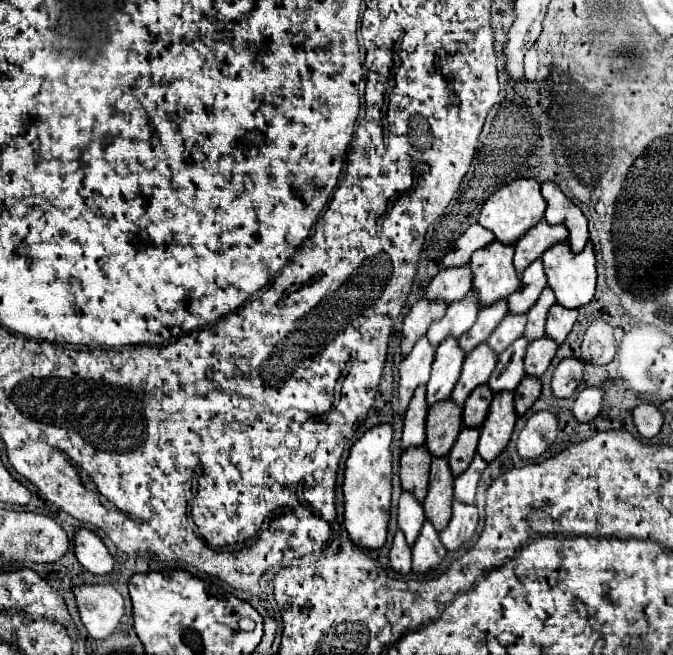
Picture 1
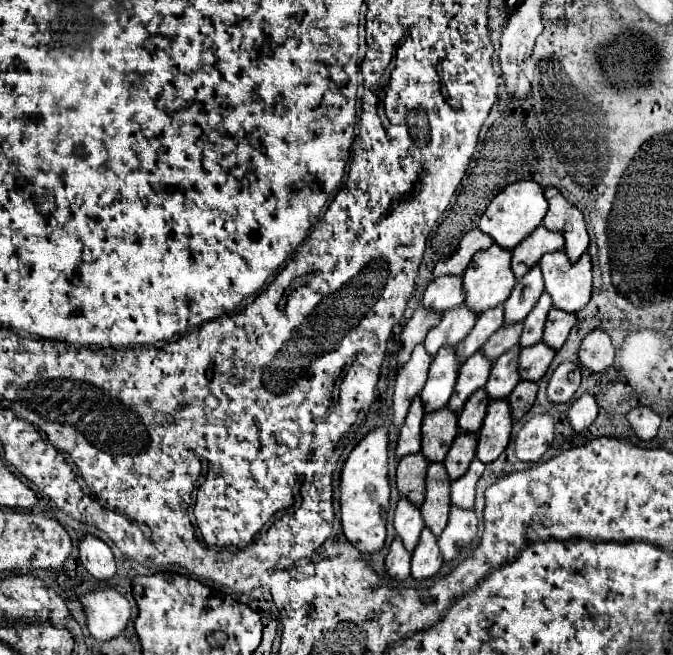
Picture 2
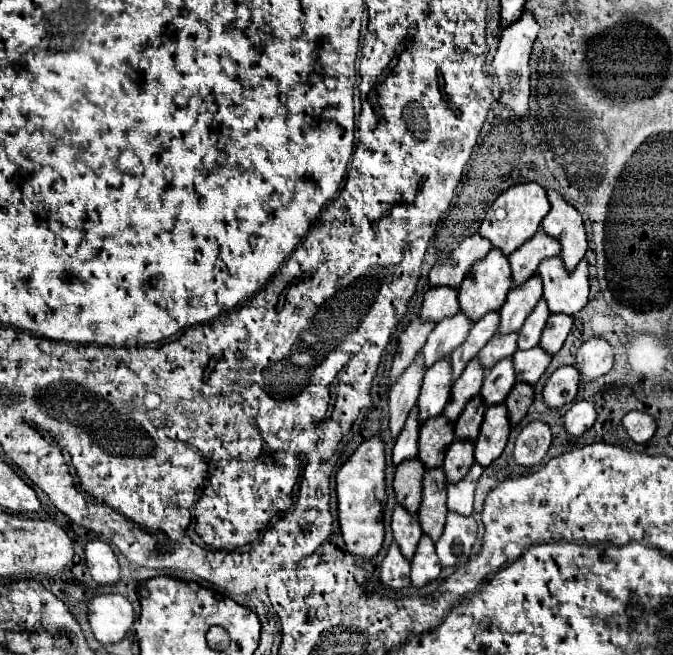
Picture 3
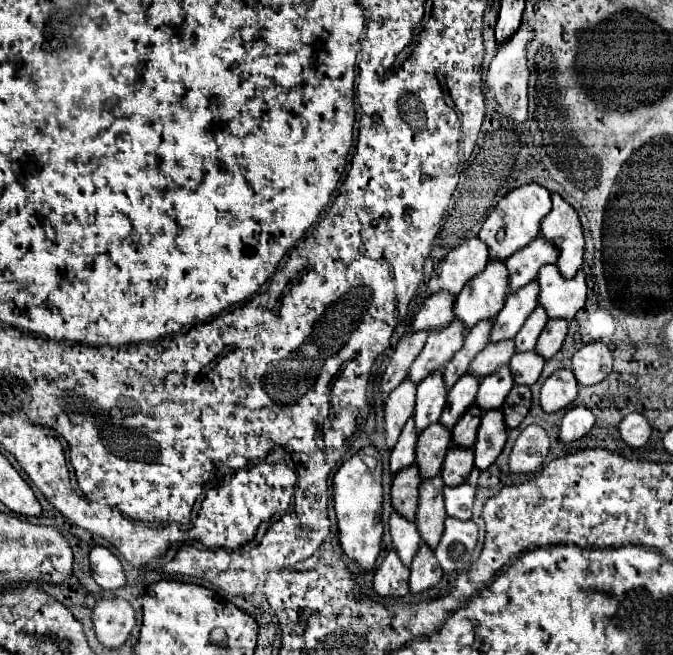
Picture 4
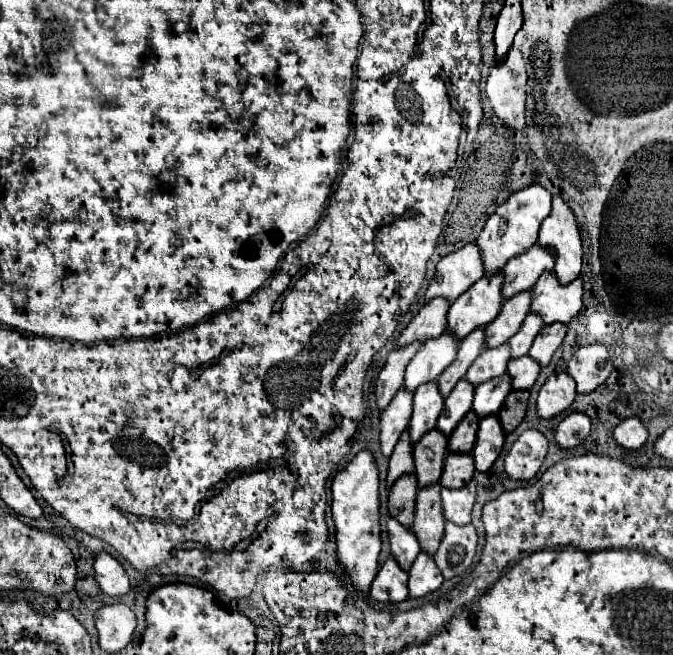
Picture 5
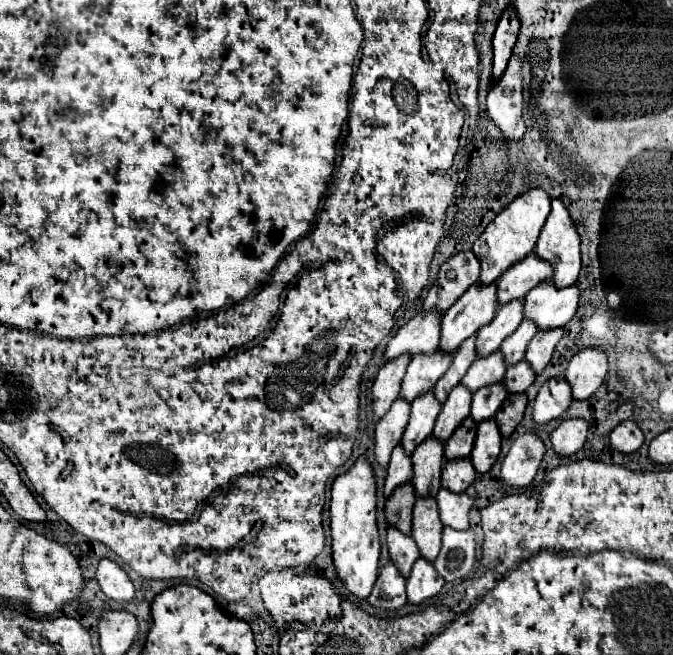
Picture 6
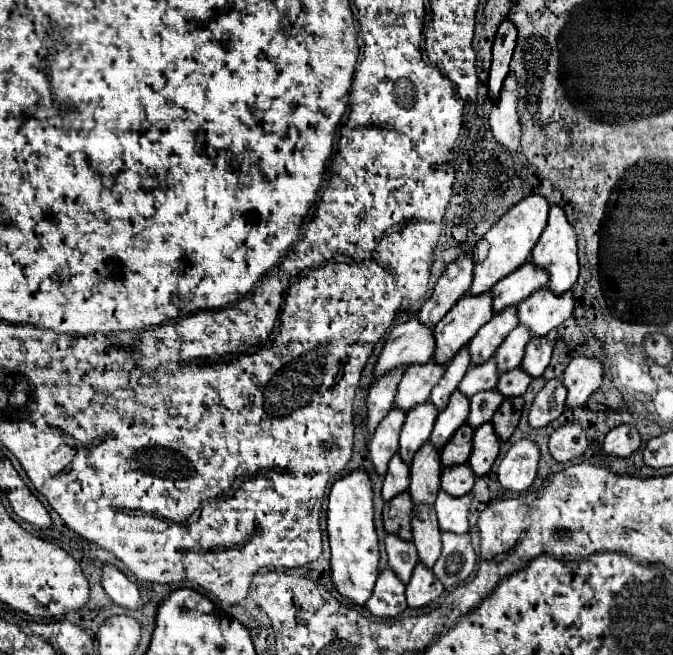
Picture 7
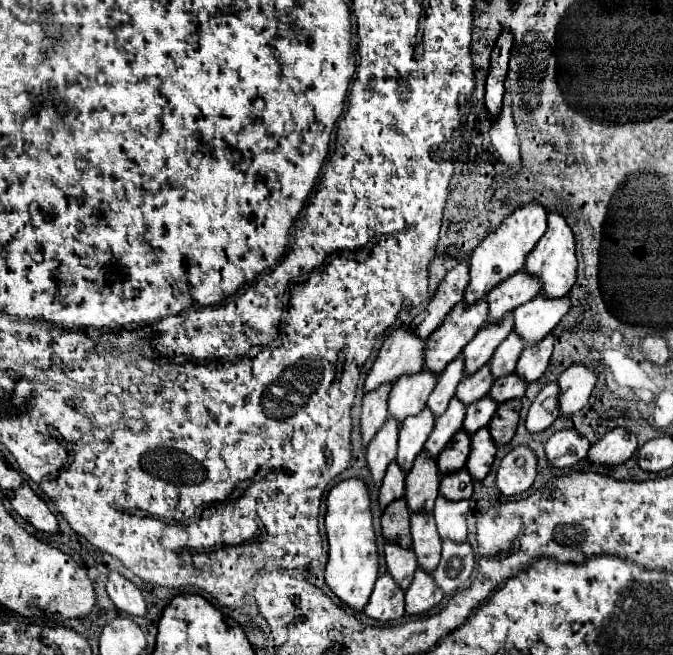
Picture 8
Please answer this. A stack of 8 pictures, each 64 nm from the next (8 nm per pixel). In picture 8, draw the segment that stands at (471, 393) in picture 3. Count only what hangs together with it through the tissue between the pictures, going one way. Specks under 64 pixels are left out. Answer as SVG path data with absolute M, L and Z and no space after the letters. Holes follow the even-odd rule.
M452 398L444 416L436 418L434 430L432 430L430 438L424 444L424 452L428 452L432 458L436 458L444 450L444 446L452 440L452 436L462 428L464 416L466 416L464 404L460 404L460 400Z

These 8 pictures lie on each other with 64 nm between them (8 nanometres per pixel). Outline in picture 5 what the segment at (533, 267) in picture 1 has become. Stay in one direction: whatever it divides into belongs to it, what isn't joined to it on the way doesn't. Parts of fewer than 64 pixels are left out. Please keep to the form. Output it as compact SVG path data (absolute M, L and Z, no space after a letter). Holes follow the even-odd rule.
M522 292L502 304L502 310L496 316L496 320L492 320L484 328L484 334L486 334L484 348L496 348L496 346L508 342L510 336L518 332L520 324L528 316L528 300L530 298L532 298L532 292Z

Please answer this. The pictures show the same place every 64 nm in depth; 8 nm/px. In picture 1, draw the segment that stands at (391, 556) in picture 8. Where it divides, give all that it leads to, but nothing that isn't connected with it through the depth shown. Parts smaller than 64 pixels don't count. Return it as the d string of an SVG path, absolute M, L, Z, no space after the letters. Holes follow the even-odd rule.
M402 492L400 502L398 502L398 528L404 532L406 542L410 546L414 546L424 520L426 516L424 516L422 504L416 502L416 498L410 492Z

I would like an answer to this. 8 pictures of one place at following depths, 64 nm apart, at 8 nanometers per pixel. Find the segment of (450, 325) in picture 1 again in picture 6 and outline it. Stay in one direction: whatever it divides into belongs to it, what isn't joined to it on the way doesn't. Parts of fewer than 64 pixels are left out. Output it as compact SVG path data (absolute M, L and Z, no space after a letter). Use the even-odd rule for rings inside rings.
M434 352L432 356L416 356L416 360L410 360L406 376L402 380L400 398L414 402L424 392L430 392L440 376L448 370L450 362L452 356L440 356L440 352Z

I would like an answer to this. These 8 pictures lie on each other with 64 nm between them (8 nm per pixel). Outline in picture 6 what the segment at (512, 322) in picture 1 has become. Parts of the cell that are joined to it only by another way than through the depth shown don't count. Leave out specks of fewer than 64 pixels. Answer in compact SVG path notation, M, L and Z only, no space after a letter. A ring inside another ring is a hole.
M494 352L492 356L486 356L484 360L476 358L460 384L468 388L470 392L476 392L480 388L498 384L504 378L504 372L506 372L504 358L500 356L500 352Z

